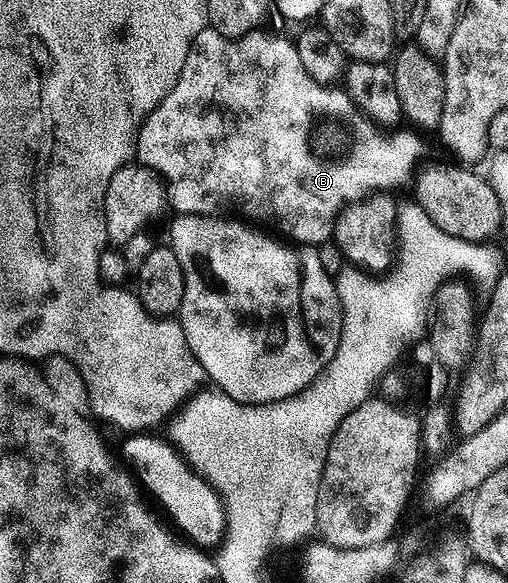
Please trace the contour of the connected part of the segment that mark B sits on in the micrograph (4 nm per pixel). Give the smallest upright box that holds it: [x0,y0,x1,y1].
[135,28,421,247]

